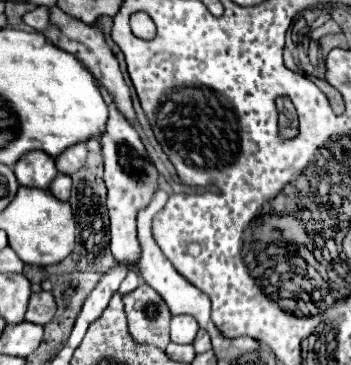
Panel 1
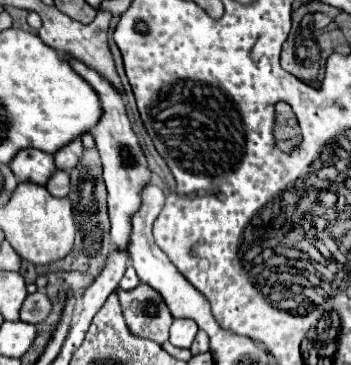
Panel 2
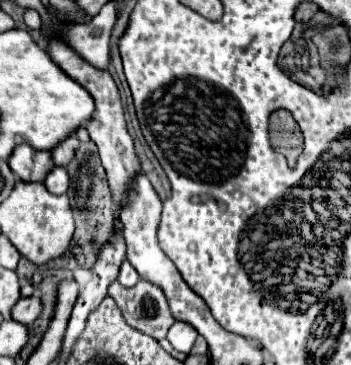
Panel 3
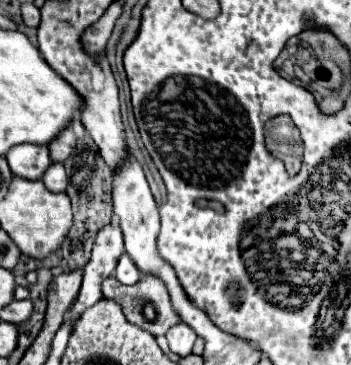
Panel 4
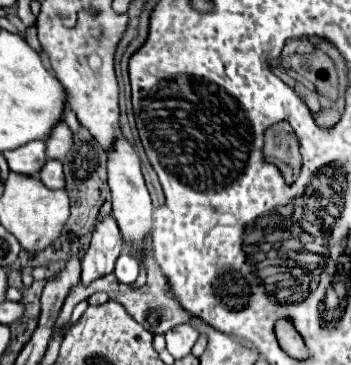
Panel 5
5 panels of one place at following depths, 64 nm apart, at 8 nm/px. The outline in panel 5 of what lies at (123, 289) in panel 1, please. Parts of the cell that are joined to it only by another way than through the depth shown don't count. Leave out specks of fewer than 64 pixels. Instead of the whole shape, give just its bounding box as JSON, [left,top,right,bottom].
[114,252,140,284]

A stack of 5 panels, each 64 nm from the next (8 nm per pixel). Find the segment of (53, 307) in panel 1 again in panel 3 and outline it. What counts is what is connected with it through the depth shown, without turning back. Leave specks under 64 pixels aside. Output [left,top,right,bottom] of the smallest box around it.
[12,296,42,324]

